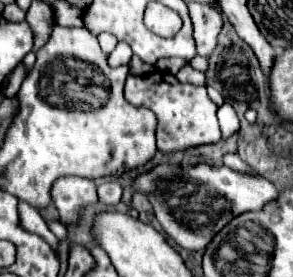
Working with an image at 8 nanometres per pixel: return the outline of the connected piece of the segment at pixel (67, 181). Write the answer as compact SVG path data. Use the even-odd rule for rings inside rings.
M62 178L54 186L54 204L60 214L60 222L70 226L78 224L80 212L98 200L96 184L86 178Z

